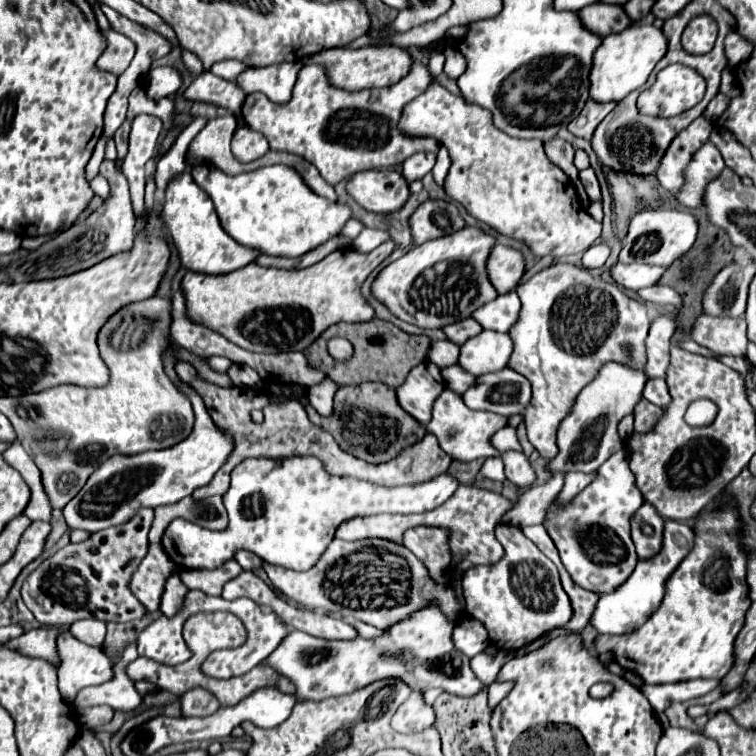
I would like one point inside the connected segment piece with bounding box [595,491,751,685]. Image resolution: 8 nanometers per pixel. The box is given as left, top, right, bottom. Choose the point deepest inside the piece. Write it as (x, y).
(690, 636)

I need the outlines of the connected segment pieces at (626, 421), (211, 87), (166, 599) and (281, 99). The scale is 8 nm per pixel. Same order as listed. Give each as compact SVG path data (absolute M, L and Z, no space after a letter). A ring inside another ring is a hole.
M633 413L625 416L618 425L618 433L622 439L626 439L634 431L634 415Z
M203 71L193 79L193 83L187 87L183 93L185 99L189 101L201 101L201 103L211 103L217 107L223 107L231 112L239 112L245 93L233 83L213 75L211 71Z
M177 567L177 571L171 573L171 577L169 577L167 583L165 583L165 593L163 593L163 597L161 597L161 611L163 611L167 617L171 617L171 615L175 615L175 613L179 611L181 601L183 601L185 593L187 593L187 587L185 587L185 585L179 581L179 577L177 577L179 571L181 571L181 569Z
M281 63L281 65L269 65L269 67L257 67L257 69L245 69L235 83L245 93L265 93L275 103L285 103L291 97L291 89L295 85L297 73L303 67L303 63Z

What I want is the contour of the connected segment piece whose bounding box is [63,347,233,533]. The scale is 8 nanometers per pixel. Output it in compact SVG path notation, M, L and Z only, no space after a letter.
M167 347L163 351L163 355L161 355L163 367L165 367L165 373L169 375L169 379L181 387L181 391L189 397L189 401L193 405L195 427L193 427L191 435L185 441L181 441L169 449L109 457L89 477L85 487L65 505L63 515L71 529L85 529L85 531L93 533L93 531L101 531L111 525L121 525L121 523L129 521L141 507L177 503L179 499L191 495L195 487L207 485L213 479L215 471L225 463L227 455L231 453L231 449L233 449L231 437L213 425L199 395L177 377L177 373L173 369L177 355L173 351L175 351L173 347Z

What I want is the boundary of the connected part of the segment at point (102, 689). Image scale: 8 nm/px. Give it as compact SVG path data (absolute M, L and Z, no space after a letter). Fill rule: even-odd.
M133 645L125 647L123 651L123 659L121 663L113 669L115 671L115 679L105 683L105 685L97 685L97 687L85 687L77 693L75 703L77 707L93 707L93 705L109 705L115 711L123 711L123 713L131 713L141 705L141 695L135 691L133 681L125 675L125 665L129 661L137 659L137 651Z

